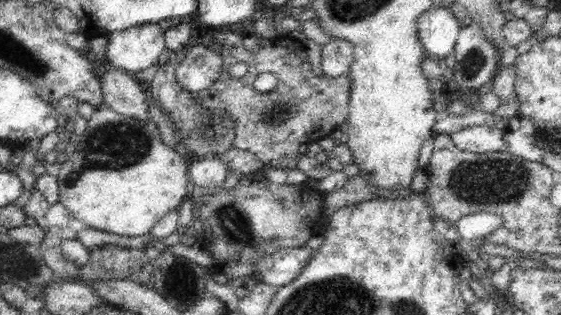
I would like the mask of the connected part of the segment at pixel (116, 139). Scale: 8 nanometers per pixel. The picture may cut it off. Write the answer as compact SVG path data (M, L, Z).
M104 106L93 114L85 132L73 138L73 145L75 152L69 154L67 160L61 163L61 169L56 176L60 202L71 218L81 221L88 228L119 236L143 236L151 233L151 229L169 212L180 208L190 195L191 158L166 146L159 129L152 121L143 123L139 119L123 117Z

